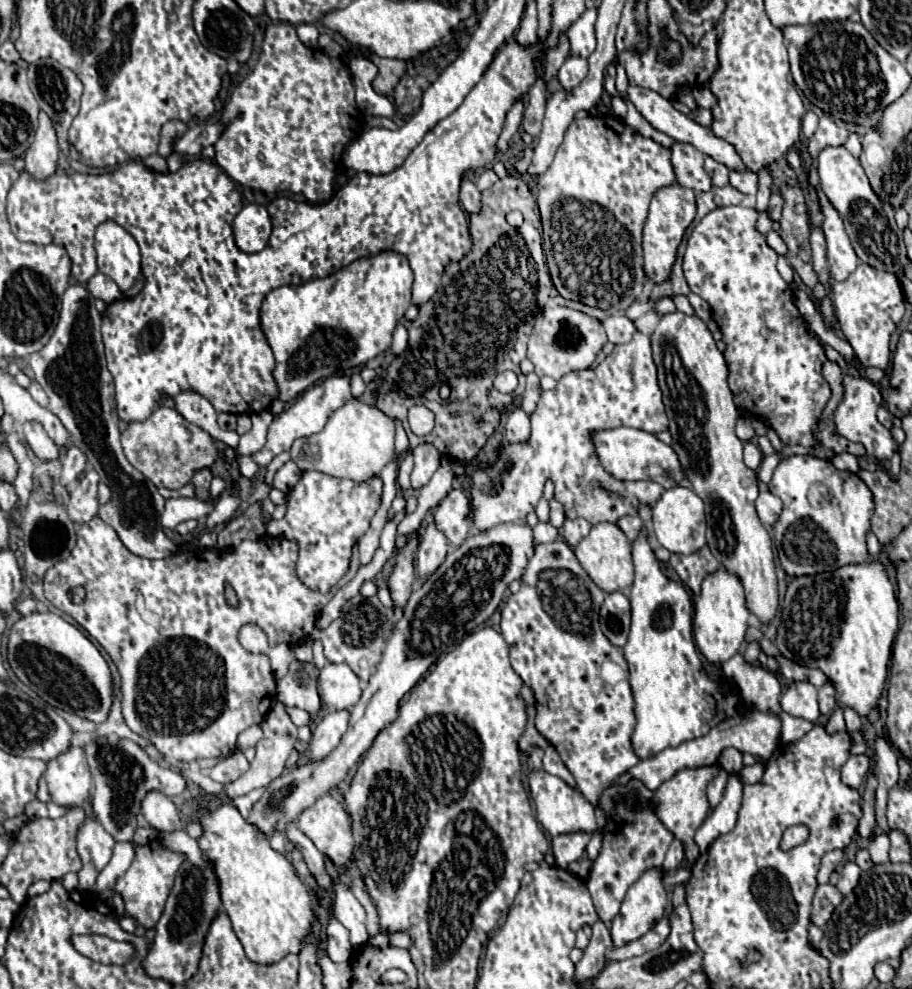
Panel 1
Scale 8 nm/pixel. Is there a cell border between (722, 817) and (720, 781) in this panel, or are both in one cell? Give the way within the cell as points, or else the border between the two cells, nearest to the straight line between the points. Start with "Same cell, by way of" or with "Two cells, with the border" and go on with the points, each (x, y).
Two cells, with the border (712, 809), (717, 808), (718, 803), (720, 803), (721, 798), (723, 798), (725, 786), (727, 785), (727, 780), (730, 774)

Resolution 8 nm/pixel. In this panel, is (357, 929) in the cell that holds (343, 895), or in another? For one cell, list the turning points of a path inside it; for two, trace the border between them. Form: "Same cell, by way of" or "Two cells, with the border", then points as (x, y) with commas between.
Same cell, by way of (353, 924)

